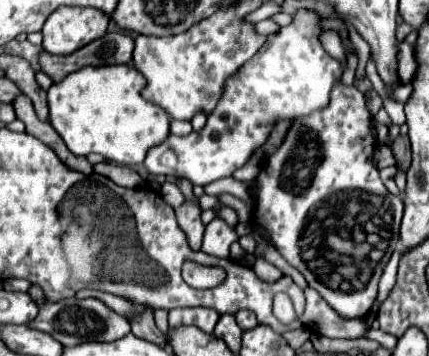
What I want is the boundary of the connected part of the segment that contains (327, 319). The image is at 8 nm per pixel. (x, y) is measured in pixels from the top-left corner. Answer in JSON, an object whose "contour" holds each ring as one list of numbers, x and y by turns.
{"contour":[[311,287,305,289,305,295,307,295,307,307,303,313,303,325,309,331,321,333,329,339,359,339,359,337,367,335,369,329,367,329,367,321,363,317,357,317,357,319,341,317]]}

